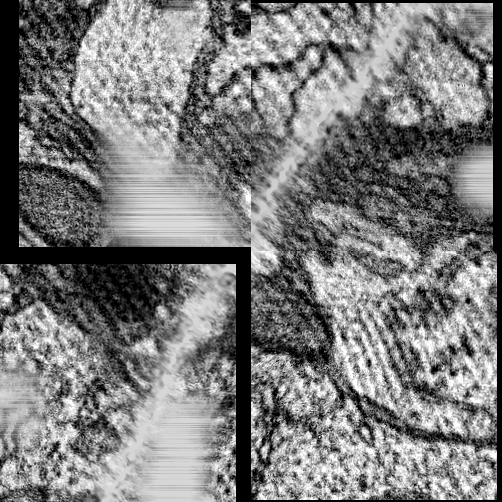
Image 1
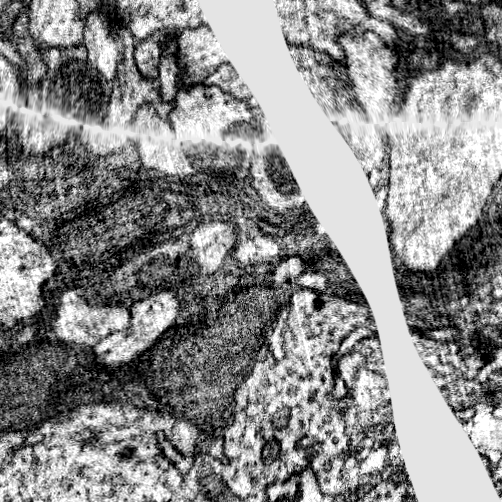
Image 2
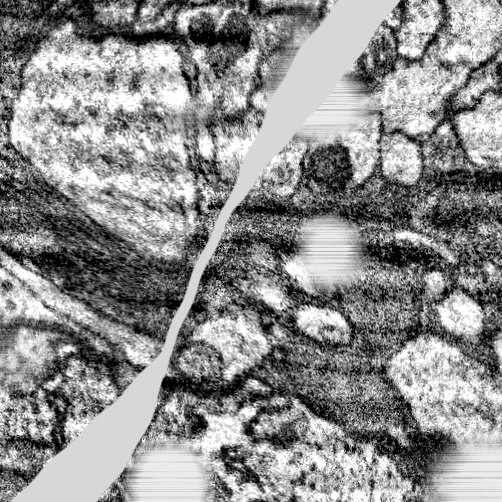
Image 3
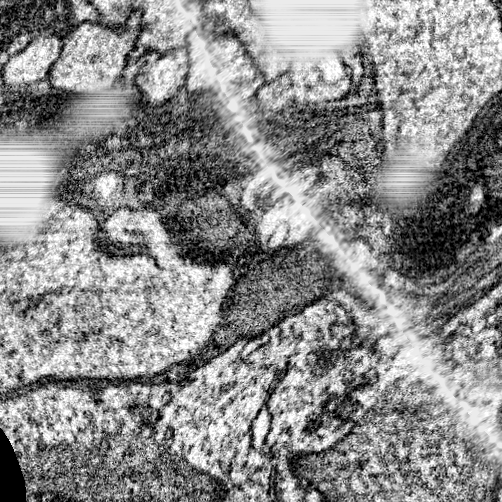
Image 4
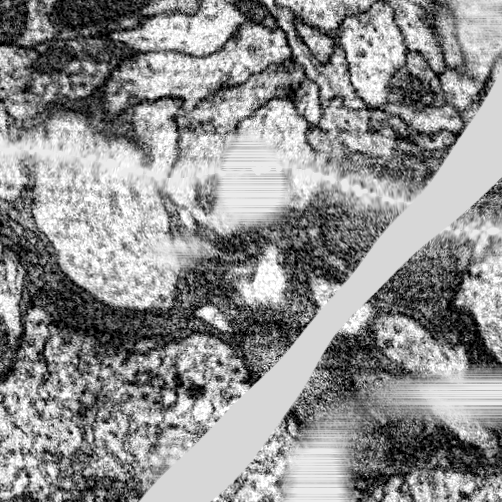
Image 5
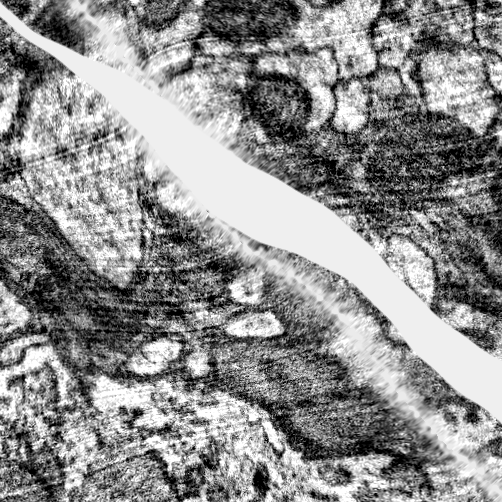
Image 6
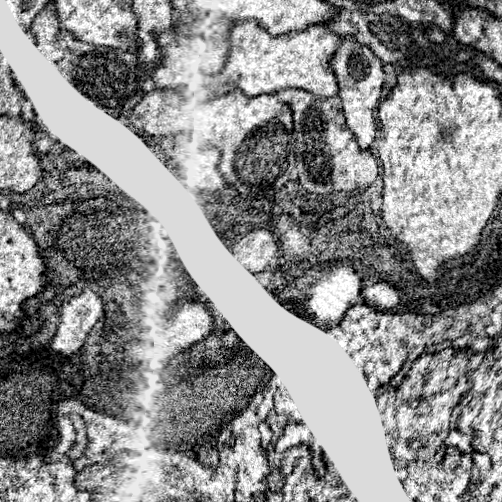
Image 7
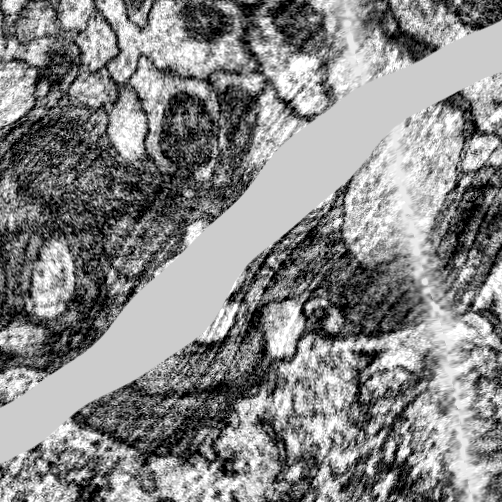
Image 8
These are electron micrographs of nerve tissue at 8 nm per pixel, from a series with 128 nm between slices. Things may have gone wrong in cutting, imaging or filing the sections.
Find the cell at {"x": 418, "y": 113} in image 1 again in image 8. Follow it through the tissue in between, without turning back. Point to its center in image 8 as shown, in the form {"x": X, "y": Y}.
{"x": 126, "y": 123}

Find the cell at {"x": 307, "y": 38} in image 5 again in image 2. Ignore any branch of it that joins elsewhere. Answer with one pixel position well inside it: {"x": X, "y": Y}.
{"x": 145, "y": 58}

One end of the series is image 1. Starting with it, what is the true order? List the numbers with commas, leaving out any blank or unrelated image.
1, 4, 3, 6, 8, 7, 2, 5

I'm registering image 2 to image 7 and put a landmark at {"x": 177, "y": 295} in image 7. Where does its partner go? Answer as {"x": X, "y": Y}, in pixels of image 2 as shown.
{"x": 184, "y": 243}

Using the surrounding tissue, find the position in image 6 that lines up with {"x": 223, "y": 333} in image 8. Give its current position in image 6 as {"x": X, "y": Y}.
{"x": 270, "y": 347}

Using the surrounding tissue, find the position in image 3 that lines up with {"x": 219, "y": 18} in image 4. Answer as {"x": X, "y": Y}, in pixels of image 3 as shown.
{"x": 360, "y": 79}

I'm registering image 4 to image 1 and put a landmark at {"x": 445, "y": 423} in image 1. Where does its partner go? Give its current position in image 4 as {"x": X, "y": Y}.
{"x": 80, "y": 362}

